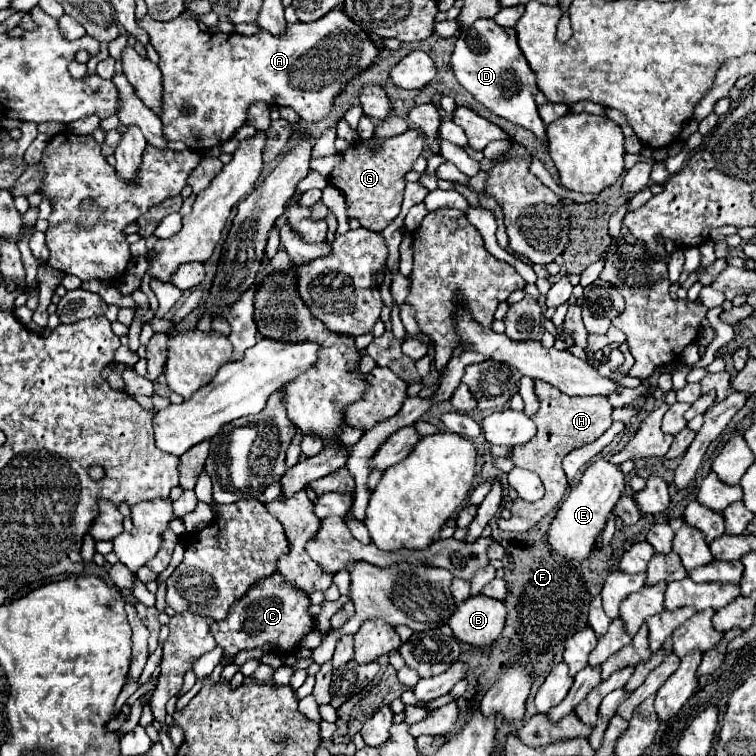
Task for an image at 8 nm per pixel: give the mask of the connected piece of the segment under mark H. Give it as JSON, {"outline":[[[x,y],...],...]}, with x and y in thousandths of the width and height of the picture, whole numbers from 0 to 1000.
{"outline":[[[708,503],[708,521],[713,526],[713,542],[702,553],[710,561],[710,574],[697,587],[681,590],[673,601],[676,601],[676,608],[681,616],[702,622],[702,624],[713,624],[713,632],[721,643],[721,656],[710,664],[694,664],[689,659],[679,661],[676,685],[657,690],[660,701],[665,701],[665,704],[697,704],[724,677],[729,677],[737,669],[737,664],[747,656],[750,643],[753,643],[750,630],[742,619],[745,606],[755,595],[769,593],[779,585],[787,585],[811,558],[808,556],[811,540],[800,524],[750,524],[739,513],[734,513],[718,503]]]}

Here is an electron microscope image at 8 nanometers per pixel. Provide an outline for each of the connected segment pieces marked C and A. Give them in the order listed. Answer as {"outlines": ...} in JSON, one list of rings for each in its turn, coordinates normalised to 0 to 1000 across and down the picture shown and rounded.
{"outlines":[[[[369,757],[337,770],[332,780],[311,796],[311,820],[300,817],[279,825],[279,836],[287,852],[298,860],[298,868],[311,868],[319,860],[345,857],[358,852],[369,865],[385,865],[396,857],[401,841],[406,841],[417,831],[417,817],[406,810],[411,794],[401,780],[390,780],[385,770],[380,770]]],[[[443,13],[414,32],[380,32],[372,48],[361,48],[348,37],[335,48],[319,48],[313,42],[276,45],[269,42],[253,24],[205,29],[200,21],[192,21],[184,34],[197,42],[200,58],[210,71],[210,90],[216,95],[216,146],[210,151],[216,161],[216,180],[221,185],[239,185],[250,198],[261,201],[263,196],[282,196],[306,185],[308,177],[327,161],[327,146],[335,135],[385,140],[401,159],[422,161],[435,151],[440,132],[456,111],[501,77],[499,61],[470,29],[459,24],[454,13]]]]}

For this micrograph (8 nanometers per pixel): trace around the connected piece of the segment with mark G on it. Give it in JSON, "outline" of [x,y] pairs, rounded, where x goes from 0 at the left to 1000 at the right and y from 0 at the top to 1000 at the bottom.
{"outline":[[[538,172],[536,177],[517,180],[499,190],[493,183],[472,185],[451,204],[454,212],[435,230],[435,241],[456,259],[459,286],[472,288],[480,302],[491,307],[509,304],[530,280],[536,230],[544,225],[546,214],[560,201],[560,180],[552,172]]]}

